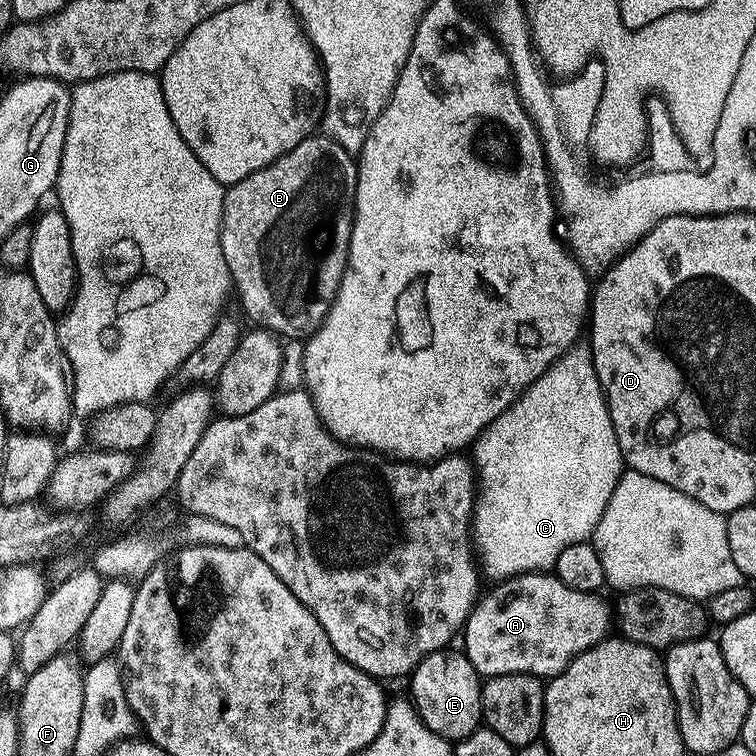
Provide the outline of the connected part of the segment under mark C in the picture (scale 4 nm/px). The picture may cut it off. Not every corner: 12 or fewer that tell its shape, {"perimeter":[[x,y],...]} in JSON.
{"perimeter":[[592,350],[494,418],[478,556],[503,582],[591,541],[626,471]]}

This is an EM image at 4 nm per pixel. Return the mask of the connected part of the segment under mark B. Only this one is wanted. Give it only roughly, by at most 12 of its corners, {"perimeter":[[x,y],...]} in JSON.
{"perimeter":[[307,136],[227,185],[220,241],[253,325],[307,338],[356,215],[353,153]]}

